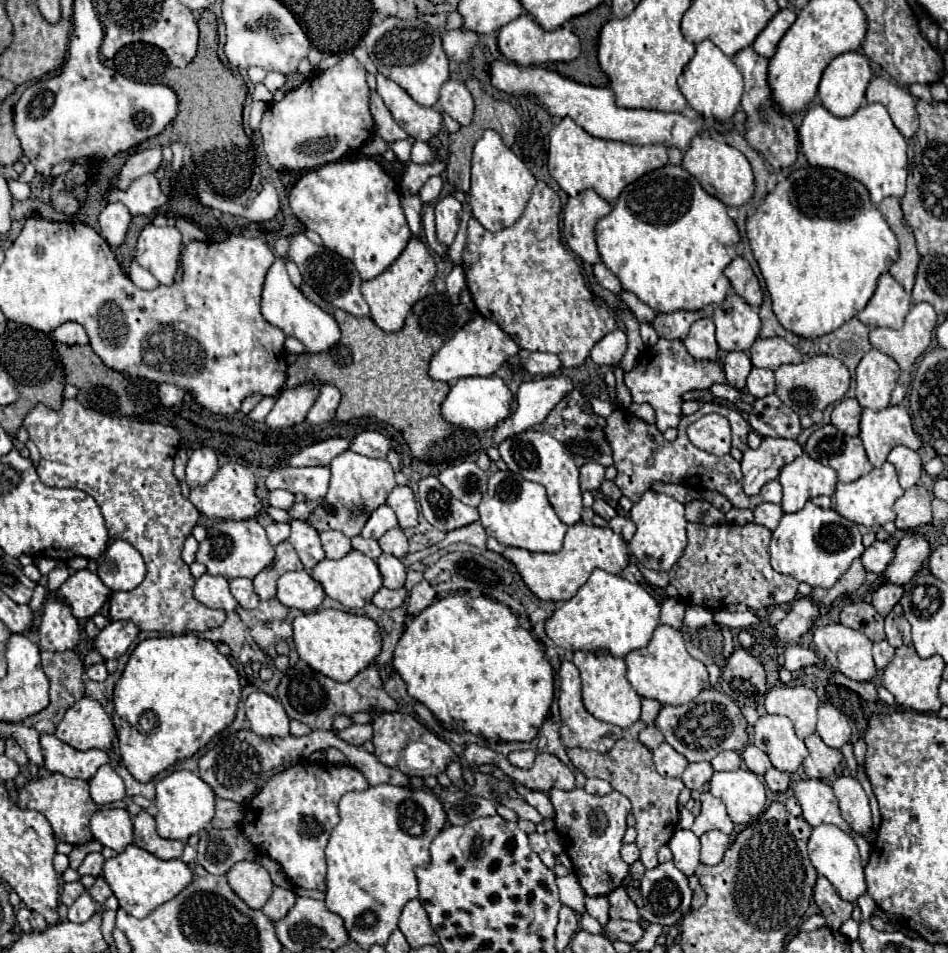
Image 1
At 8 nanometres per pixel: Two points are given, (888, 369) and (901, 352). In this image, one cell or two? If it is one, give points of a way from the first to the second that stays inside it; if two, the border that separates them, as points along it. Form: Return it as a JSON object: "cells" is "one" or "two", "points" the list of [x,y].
{"cells":"two","points":[[872,348],[887,354],[900,366],[900,377],[897,387],[894,388],[891,395],[891,405]]}

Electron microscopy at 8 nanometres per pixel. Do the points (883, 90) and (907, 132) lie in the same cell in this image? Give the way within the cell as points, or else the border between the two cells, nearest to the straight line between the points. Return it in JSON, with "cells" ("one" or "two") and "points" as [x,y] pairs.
{"cells":"one","points":[[891,90]]}

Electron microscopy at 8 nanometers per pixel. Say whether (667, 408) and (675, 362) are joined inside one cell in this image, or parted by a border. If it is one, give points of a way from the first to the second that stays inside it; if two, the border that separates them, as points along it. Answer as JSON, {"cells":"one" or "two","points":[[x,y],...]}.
{"cells":"one","points":[[673,385],[665,367]]}

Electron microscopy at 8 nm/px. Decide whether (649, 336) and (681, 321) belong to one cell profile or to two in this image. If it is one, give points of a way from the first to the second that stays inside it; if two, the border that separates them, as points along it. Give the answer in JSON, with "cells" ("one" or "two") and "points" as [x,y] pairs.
{"cells":"two","points":[[652,323],[654,330],[656,330],[656,332],[658,333],[659,339]]}

